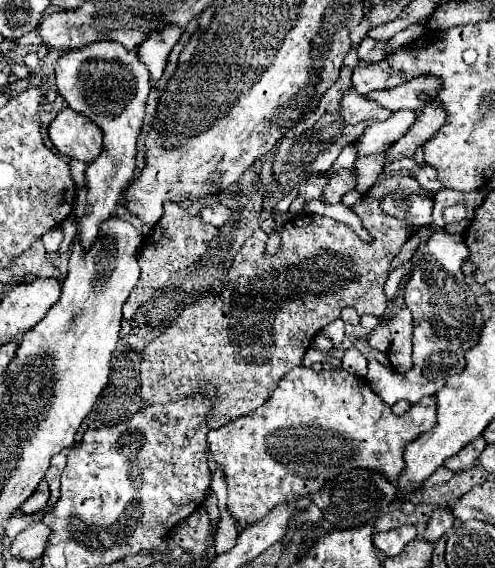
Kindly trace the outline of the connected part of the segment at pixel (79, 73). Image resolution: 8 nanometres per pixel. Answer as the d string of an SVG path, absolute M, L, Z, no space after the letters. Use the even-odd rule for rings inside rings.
M93 42L91 46L83 46L83 50L65 52L55 64L55 76L57 76L57 90L67 100L67 104L75 112L91 118L103 130L103 152L99 154L99 158L95 158L89 164L89 168L85 172L87 186L89 186L87 214L83 218L71 216L75 220L81 244L87 248L87 246L91 246L91 242L95 240L95 236L99 232L99 222L115 214L119 192L123 190L127 180L133 178L135 156L137 156L137 138L141 134L141 126L143 126L143 118L145 118L145 102L147 102L147 96L151 90L151 76L149 76L149 70L139 62L137 52L127 50L125 46L119 46L119 42Z

